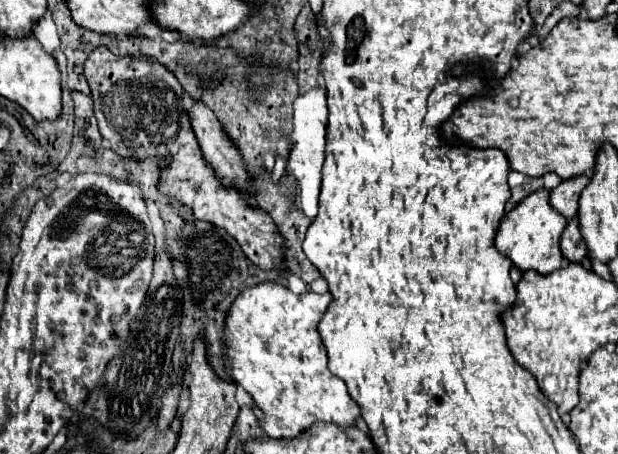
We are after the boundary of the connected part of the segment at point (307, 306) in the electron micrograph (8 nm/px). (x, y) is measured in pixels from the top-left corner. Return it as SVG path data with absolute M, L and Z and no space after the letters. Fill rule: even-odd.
M260 282L256 286L250 286L246 290L242 290L242 294L238 294L238 298L234 298L234 302L230 304L228 312L226 312L226 318L224 318L224 346L226 350L222 352L222 358L224 358L224 368L226 372L230 374L232 380L236 380L236 384L240 384L250 396L252 400L256 402L256 406L264 412L264 418L260 418L260 428L266 432L266 436L270 438L294 438L298 436L302 430L306 430L308 426L312 426L314 422L332 422L332 424L338 424L338 426L352 426L354 424L354 418L360 416L360 410L356 406L356 402L350 398L348 390L346 390L346 384L342 378L338 376L332 376L332 372L328 370L326 362L326 348L322 346L322 340L318 338L318 322L322 318L322 314L326 312L328 304L332 302L332 296L330 294L314 294L314 292L304 292L304 294L294 294L290 292L288 288L284 288L282 284L278 282Z

